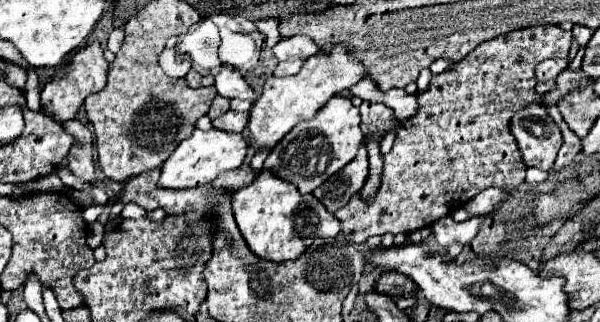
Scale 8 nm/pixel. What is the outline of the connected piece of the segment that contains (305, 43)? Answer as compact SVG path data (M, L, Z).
M297 35L291 39L283 39L273 47L273 55L279 61L285 61L289 57L311 57L319 51L319 47L315 45L315 41L311 41L305 35Z

